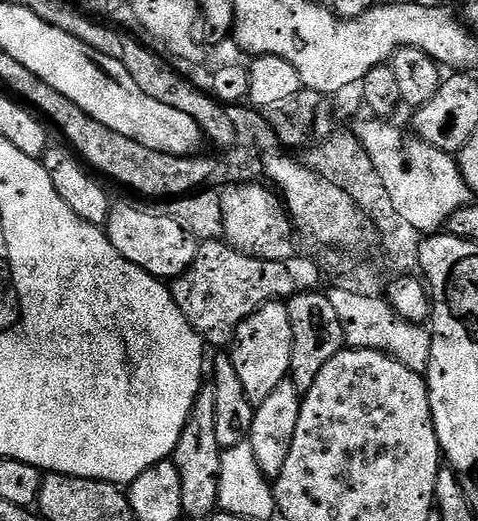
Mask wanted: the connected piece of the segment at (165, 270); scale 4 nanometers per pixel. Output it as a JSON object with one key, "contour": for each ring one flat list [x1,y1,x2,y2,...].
{"contour":[[115,202,104,228,110,244,132,265,163,281,179,279,190,268,198,252,199,240,194,239,172,217,165,213,145,211,134,203]]}

